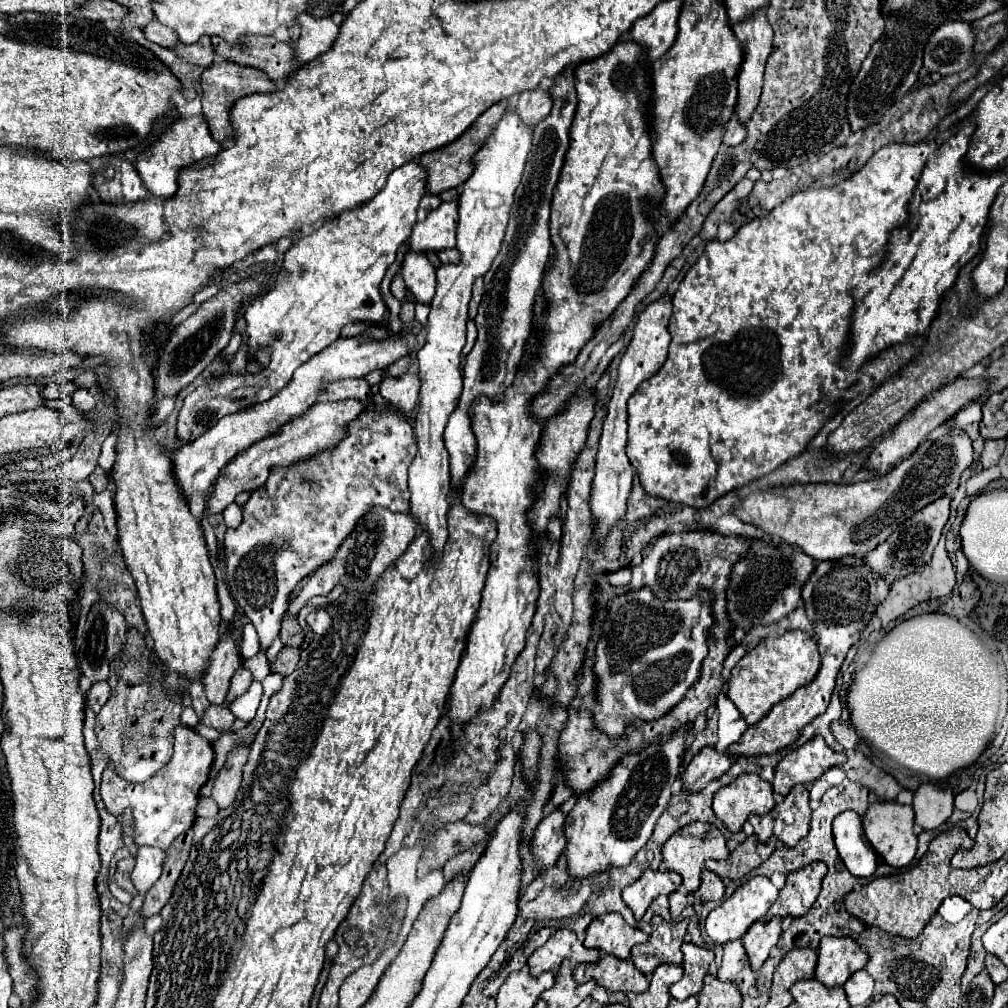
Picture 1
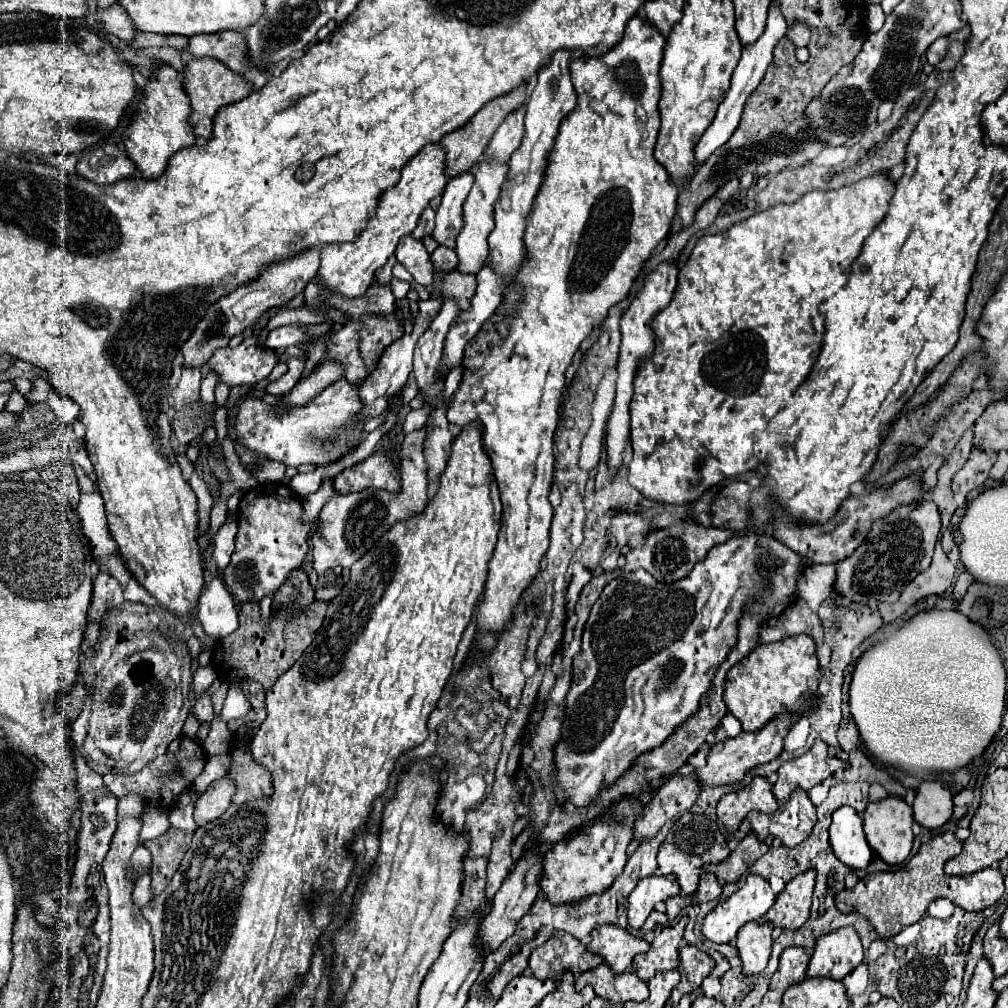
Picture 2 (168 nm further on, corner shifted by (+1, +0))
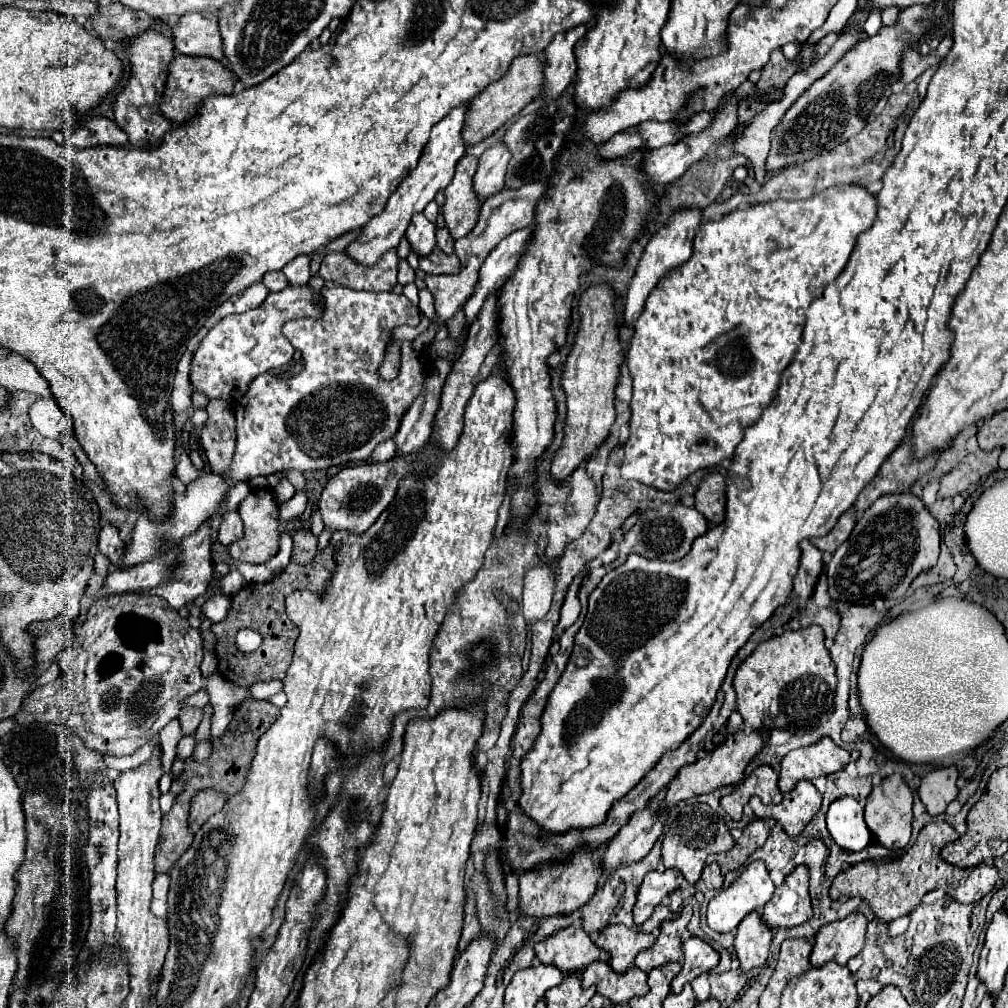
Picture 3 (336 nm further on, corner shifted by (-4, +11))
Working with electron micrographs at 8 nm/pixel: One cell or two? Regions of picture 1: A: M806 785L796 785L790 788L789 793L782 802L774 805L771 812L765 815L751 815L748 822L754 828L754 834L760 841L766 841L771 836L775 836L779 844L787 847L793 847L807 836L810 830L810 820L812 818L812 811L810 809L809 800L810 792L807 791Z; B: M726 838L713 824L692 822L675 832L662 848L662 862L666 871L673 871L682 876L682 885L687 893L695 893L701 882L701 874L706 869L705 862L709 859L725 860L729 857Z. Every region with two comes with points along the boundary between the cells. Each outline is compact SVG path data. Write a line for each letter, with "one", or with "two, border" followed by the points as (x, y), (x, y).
A: one
B: one

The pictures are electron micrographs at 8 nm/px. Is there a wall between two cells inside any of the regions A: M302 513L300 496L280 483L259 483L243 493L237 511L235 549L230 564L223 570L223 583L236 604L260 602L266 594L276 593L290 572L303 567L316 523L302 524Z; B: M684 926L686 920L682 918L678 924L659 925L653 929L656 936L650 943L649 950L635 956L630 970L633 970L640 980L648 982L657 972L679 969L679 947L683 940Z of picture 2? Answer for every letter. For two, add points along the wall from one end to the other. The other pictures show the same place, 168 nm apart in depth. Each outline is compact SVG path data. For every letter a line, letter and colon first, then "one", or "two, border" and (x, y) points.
A: one
B: one

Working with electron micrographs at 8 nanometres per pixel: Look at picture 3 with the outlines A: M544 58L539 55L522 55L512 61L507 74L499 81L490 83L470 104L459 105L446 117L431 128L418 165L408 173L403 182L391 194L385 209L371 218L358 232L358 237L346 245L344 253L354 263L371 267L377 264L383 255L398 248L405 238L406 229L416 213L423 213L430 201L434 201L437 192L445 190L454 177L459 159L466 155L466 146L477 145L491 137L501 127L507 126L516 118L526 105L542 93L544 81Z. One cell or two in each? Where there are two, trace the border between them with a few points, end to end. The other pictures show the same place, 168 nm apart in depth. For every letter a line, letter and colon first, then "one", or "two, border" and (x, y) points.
A: two, border (468, 104), (464, 112), (460, 131), (460, 137), (466, 145)

